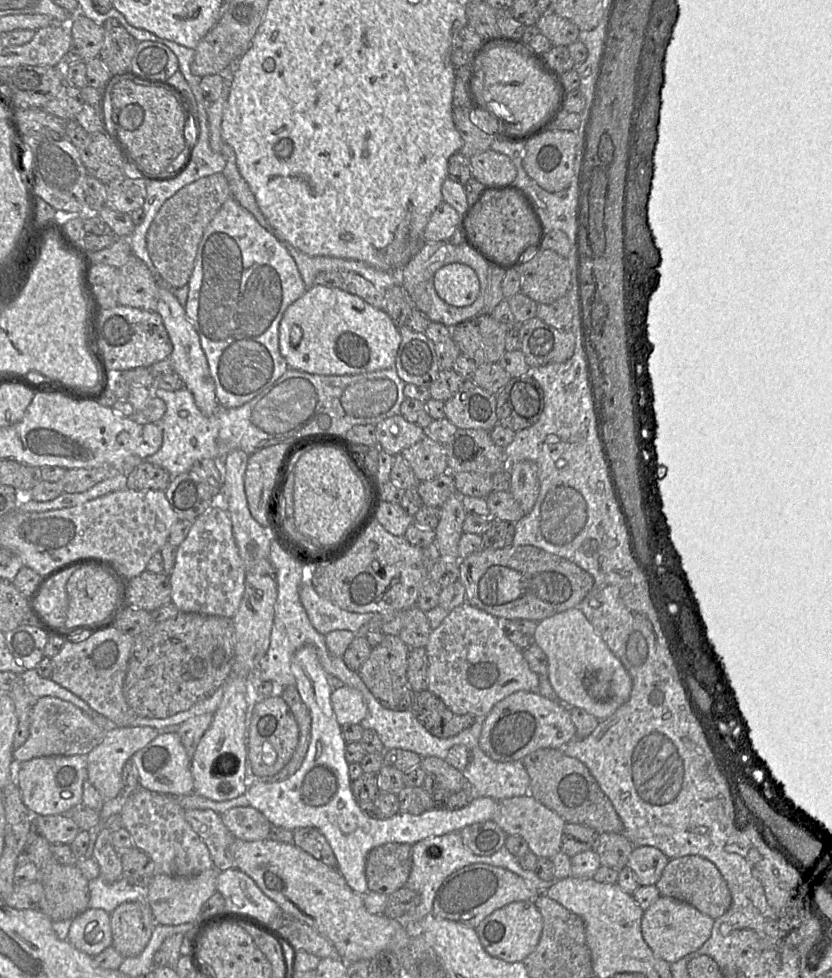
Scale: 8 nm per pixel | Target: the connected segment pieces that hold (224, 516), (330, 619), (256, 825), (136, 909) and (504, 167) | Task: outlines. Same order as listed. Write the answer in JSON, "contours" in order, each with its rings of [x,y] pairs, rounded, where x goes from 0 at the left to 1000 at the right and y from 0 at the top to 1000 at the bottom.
{"contours":[[[[262,513],[231,534],[225,549],[212,560],[210,577],[202,588],[206,617],[215,626],[279,632],[293,606],[294,586],[278,531]]],[[[371,592],[359,599],[361,616],[379,644],[392,649],[403,644],[419,644],[428,647],[453,628],[427,627],[410,623],[395,613],[387,611],[377,603]]],[[[302,824],[278,826],[264,836],[284,858],[298,861],[323,858],[325,840]]],[[[174,921],[150,922],[132,935],[133,967],[148,979],[166,978],[178,965],[186,943]]],[[[587,152],[565,163],[567,180],[581,189],[617,186],[621,174],[614,163],[602,156]]]]}

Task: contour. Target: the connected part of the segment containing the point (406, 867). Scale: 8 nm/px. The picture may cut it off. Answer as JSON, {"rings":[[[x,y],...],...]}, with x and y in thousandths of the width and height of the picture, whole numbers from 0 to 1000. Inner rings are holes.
{"rings":[[[464,862],[445,869],[439,885],[442,911],[469,915],[487,907],[495,890],[496,864]]]}

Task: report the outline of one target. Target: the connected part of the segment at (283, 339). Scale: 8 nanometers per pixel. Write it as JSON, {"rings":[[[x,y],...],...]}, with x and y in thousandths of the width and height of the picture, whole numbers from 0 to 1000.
{"rings":[[[377,291],[349,311],[335,332],[335,358],[346,377],[382,383],[416,383],[442,381],[474,376],[482,351],[480,334],[462,316],[446,313],[431,303],[404,293]]]}

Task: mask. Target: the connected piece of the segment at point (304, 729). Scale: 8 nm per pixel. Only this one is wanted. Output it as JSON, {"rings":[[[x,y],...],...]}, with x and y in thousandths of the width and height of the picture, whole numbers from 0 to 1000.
{"rings":[[[356,701],[333,704],[329,710],[335,710],[352,729],[359,743],[359,759],[349,779],[328,794],[311,797],[317,800],[337,800],[355,791],[363,782],[374,758],[374,733]]]}

